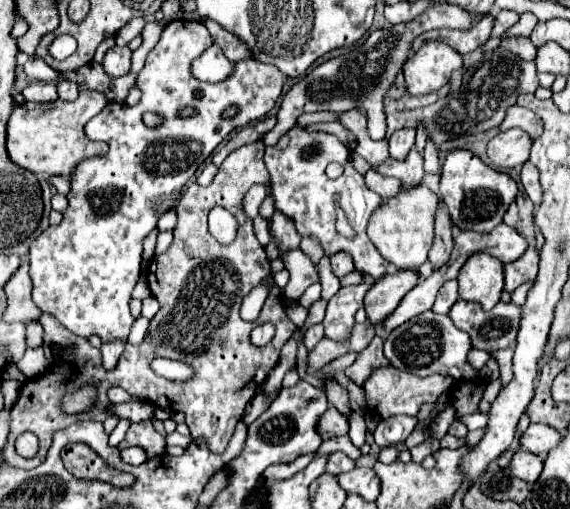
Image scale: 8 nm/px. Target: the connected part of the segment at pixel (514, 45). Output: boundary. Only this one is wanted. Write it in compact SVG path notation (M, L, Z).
M523 36L503 38L503 40L499 42L499 48L505 48L505 50L517 54L517 56L523 58L523 60L533 60L535 54L537 54L537 48L529 42L529 38L523 38Z

